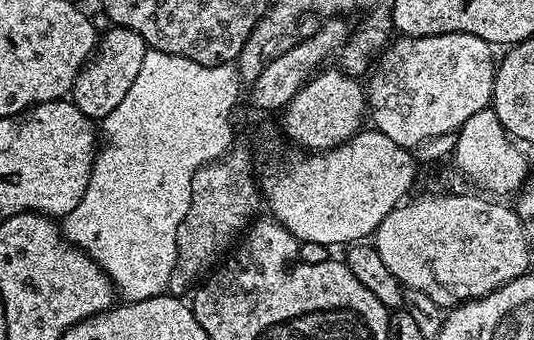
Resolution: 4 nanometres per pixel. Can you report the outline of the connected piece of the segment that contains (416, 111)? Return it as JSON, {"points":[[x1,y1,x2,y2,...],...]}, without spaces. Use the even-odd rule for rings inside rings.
{"points":[[446,33,428,37,396,36,374,62,371,82,366,82,369,121,381,135,389,135,393,143,415,150,425,139,456,132,465,119,477,115,477,111,488,108,493,95,493,83,497,68,492,45,477,35,468,33]]}

